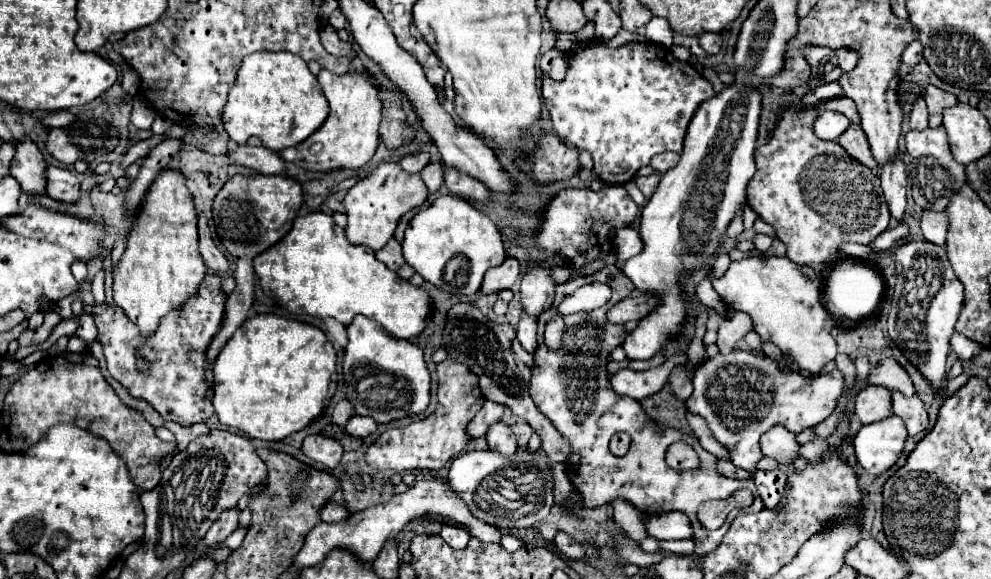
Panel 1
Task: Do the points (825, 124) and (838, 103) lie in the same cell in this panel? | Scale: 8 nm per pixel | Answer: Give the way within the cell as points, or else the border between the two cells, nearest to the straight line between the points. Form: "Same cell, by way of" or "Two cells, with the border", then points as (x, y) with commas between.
Two cells, with the border (822, 110), (833, 111), (836, 113), (841, 113), (842, 115), (846, 115), (846, 117), (850, 119), (850, 121), (853, 124)

